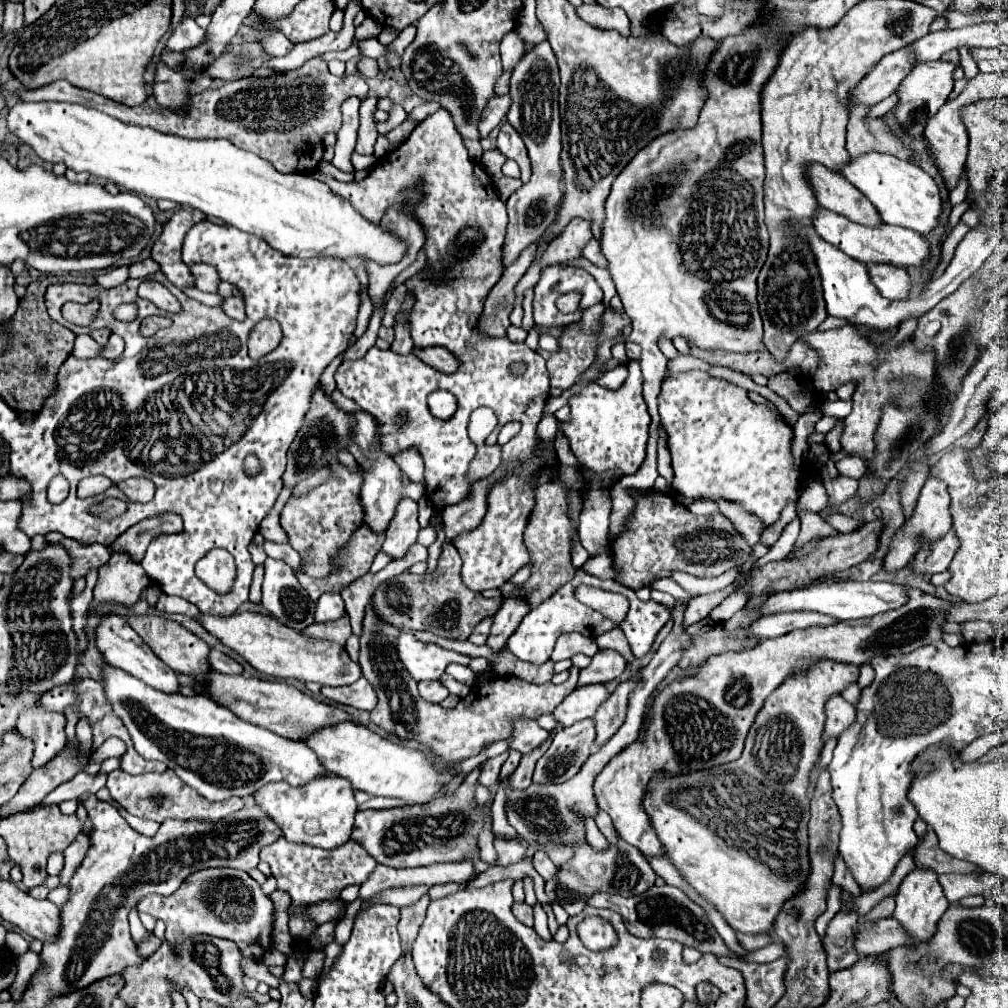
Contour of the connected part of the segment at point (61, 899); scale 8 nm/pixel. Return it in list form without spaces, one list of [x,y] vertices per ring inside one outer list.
[[[63,884],[63,886],[55,888],[55,890],[51,890],[47,898],[53,900],[57,906],[63,906],[69,900],[69,884]]]

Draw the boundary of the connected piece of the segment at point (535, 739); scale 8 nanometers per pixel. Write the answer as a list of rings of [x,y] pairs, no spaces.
[[[517,718],[513,722],[513,732],[509,740],[509,750],[519,750],[519,752],[531,752],[535,750],[547,736],[547,730],[539,728],[535,720],[529,718]]]

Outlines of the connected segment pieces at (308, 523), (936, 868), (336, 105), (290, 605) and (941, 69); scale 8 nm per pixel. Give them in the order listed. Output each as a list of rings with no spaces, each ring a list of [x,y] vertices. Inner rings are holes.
[[[339,460],[329,462],[331,478],[313,488],[303,496],[291,496],[281,510],[281,526],[287,532],[289,544],[299,552],[305,574],[311,578],[327,578],[331,574],[331,564],[339,550],[349,542],[353,530],[363,524],[363,504],[361,504],[361,482],[363,472],[347,470]]]
[[[927,830],[927,834],[923,836],[923,840],[917,844],[915,854],[915,868],[929,868],[937,874],[973,874],[973,872],[983,872],[979,866],[973,866],[965,860],[957,860],[945,852],[941,852],[939,844],[937,844],[937,836],[933,834],[933,830]]]
[[[313,58],[299,70],[287,74],[275,74],[263,64],[249,78],[225,82],[221,88],[211,88],[195,94],[185,116],[151,106],[123,106],[89,90],[75,88],[65,80],[47,84],[37,90],[19,88],[17,94],[25,102],[55,100],[83,104],[87,108],[95,108],[113,118],[119,118],[121,122],[149,126],[153,130],[183,138],[225,138],[237,148],[253,152],[271,162],[281,172],[301,172],[311,170],[321,162],[323,134],[339,132],[343,100],[347,100],[349,96],[367,96],[367,82],[359,74],[345,78],[333,76],[327,70],[327,62],[323,58]]]
[[[265,560],[261,604],[273,618],[293,630],[305,630],[313,624],[315,602],[309,596],[303,596],[299,580],[293,578],[291,568],[281,560]]]
[[[921,62],[917,64],[911,74],[903,80],[903,84],[899,86],[899,104],[893,108],[895,118],[899,120],[901,126],[907,128],[907,132],[911,136],[919,136],[927,124],[927,118],[931,118],[933,114],[937,114],[937,110],[943,106],[943,102],[949,98],[949,94],[953,92],[953,72],[961,68],[961,62]]]

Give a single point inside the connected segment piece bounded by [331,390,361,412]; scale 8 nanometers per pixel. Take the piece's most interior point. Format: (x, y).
(339, 400)

